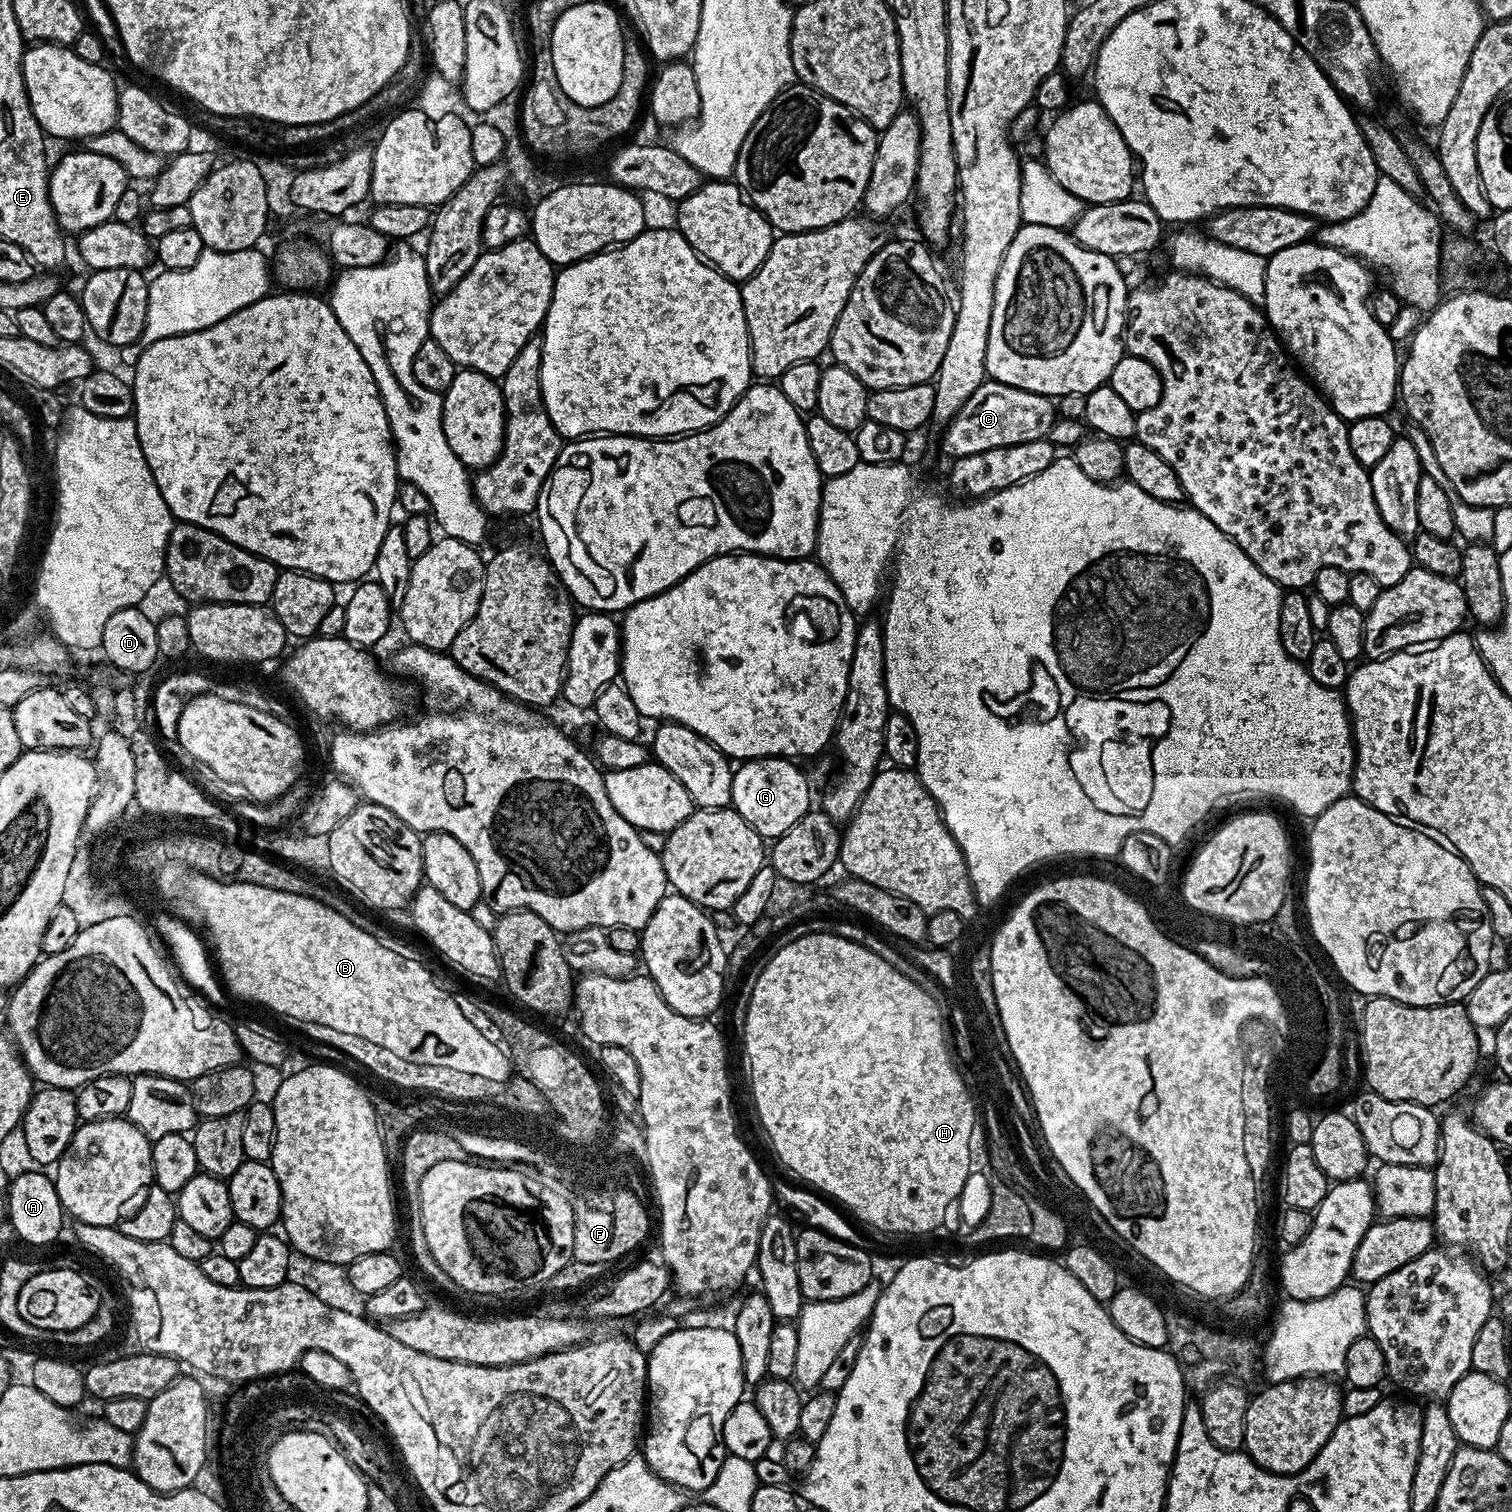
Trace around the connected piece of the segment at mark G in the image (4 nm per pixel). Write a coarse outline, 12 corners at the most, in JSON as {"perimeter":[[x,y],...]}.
{"perimeter":[[782,756],[743,761],[731,807],[762,837],[810,811],[808,780]]}

